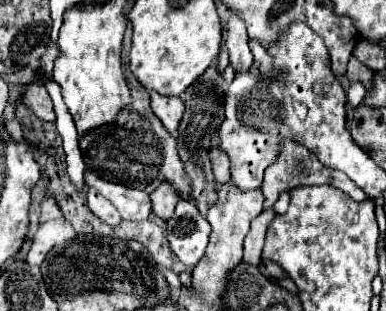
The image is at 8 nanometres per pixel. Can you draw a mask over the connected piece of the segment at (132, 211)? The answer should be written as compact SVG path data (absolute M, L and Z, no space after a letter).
M90 170L84 172L84 182L86 186L96 188L104 198L108 198L120 212L122 220L146 220L152 212L150 196L146 192L140 192L138 188L108 182Z

